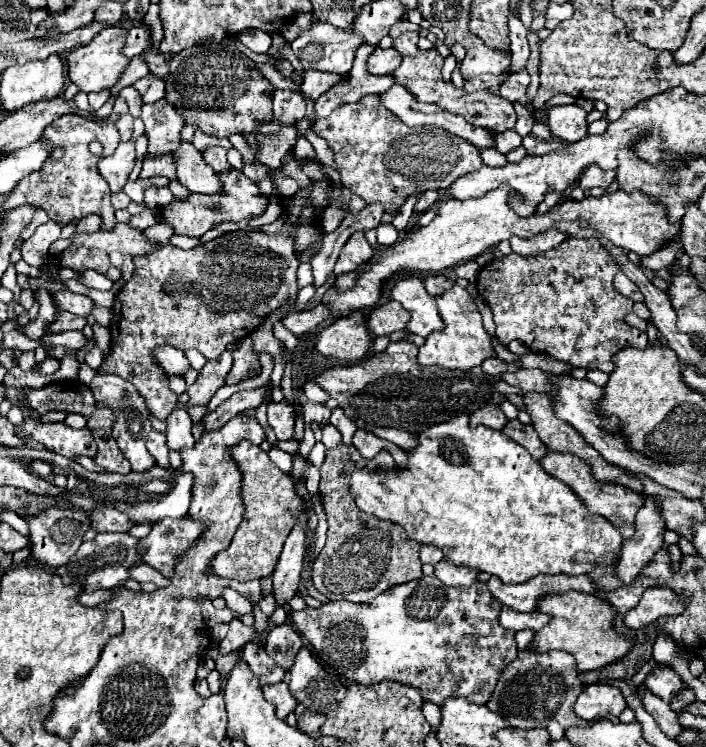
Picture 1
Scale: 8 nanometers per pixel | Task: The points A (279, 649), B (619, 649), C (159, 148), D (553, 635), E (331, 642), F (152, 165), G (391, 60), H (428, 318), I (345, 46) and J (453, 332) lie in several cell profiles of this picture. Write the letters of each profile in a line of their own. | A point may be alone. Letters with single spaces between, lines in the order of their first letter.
A
B D
C
E
F
G
H
I
J

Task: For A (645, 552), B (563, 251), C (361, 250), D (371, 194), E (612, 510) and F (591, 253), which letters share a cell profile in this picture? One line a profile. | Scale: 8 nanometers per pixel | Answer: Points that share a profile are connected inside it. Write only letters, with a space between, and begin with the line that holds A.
A
B F
C
D
E

